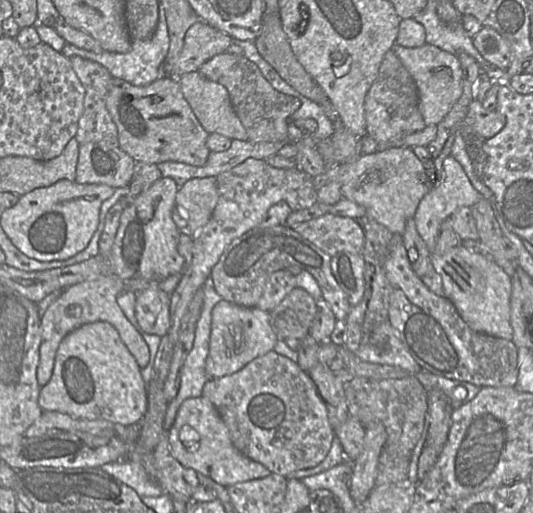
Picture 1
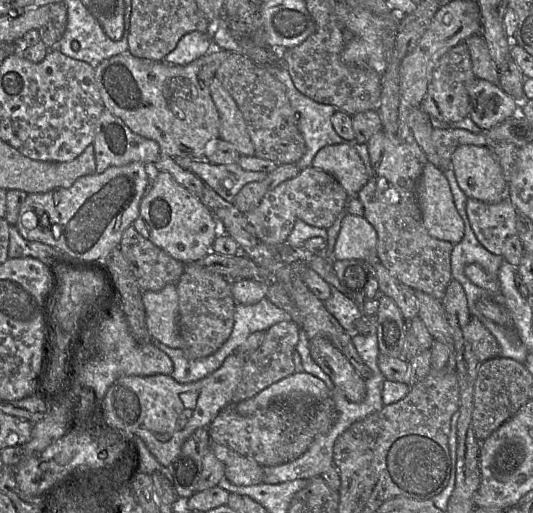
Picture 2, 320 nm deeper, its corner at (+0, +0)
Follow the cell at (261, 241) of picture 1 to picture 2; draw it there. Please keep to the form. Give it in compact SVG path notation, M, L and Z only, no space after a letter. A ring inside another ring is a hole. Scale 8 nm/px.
M334 260L333 270L341 292L362 309L362 303L377 299L380 289L373 265L362 260Z

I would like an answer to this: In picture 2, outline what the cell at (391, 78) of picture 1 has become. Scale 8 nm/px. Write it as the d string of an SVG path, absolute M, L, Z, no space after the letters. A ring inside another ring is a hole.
M464 43L458 44L441 57L433 73L426 96L420 105L421 108L430 118L437 118L446 123L459 122L469 117L468 87L476 78L467 46Z

